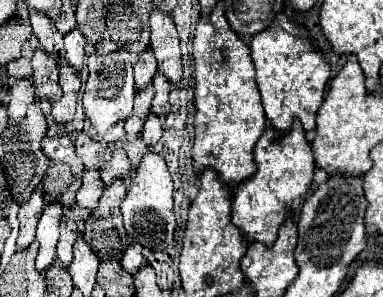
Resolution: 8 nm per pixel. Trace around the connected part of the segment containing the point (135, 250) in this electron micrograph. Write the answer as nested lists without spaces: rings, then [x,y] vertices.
[[[130,243],[128,249],[124,251],[124,257],[122,257],[120,265],[124,267],[124,271],[128,271],[130,275],[134,275],[140,269],[140,265],[144,265],[142,247],[138,247],[138,243]]]

